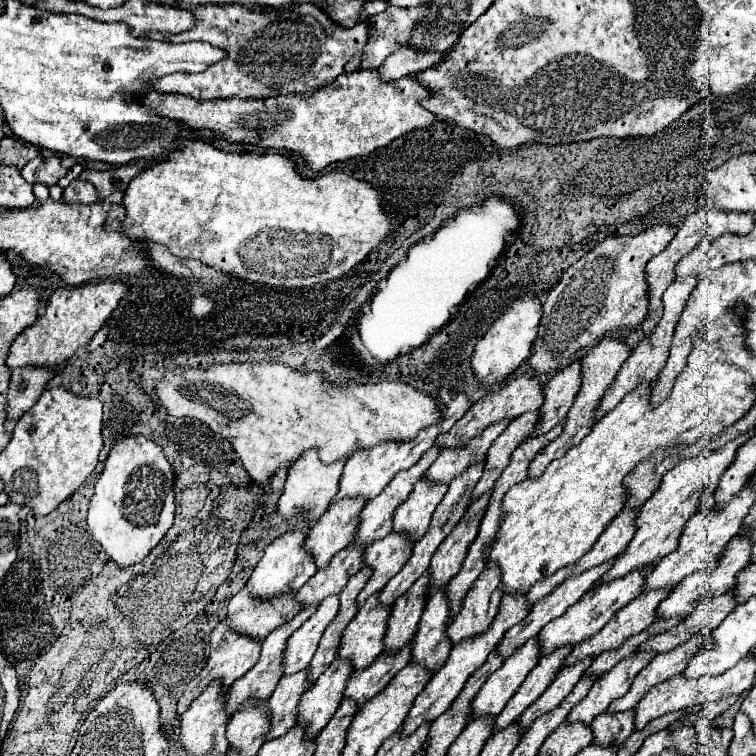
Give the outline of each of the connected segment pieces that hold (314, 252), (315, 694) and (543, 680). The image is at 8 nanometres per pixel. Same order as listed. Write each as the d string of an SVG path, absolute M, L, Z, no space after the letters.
M203 144L185 146L179 152L173 152L167 160L161 160L161 162L153 164L151 168L143 170L143 174L133 178L131 186L125 190L123 206L127 208L127 216L121 222L121 230L131 240L141 240L141 242L145 240L145 242L163 244L179 260L193 258L193 260L199 260L205 266L213 266L213 268L219 268L219 270L231 274L231 276L239 276L241 280L249 280L249 282L257 282L257 284L271 284L271 286L293 286L293 288L315 286L315 284L321 284L321 282L327 282L327 280L341 278L355 264L365 260L367 254L371 254L375 248L381 246L381 242L387 238L387 234L393 226L393 220L395 220L395 214L389 212L387 206L381 204L379 188L375 188L373 184L369 184L365 180L353 178L353 174L347 172L347 170L329 170L329 172L321 174L319 178L303 178L297 170L297 162L287 154L281 154L281 152L231 154L231 152L221 152L213 146L203 146Z
M335 658L335 662L331 662L331 666L315 680L315 686L303 692L297 704L297 726L305 726L307 740L317 736L339 708L343 700L343 686L349 676L351 666Z
M565 646L563 650L555 650L555 654L549 654L547 658L537 662L537 666L527 674L527 678L519 686L519 690L511 696L511 700L507 702L503 712L499 716L495 716L493 732L499 732L499 730L511 726L523 714L523 710L529 704L533 704L547 690L547 686L557 676L559 662L567 656L567 652L571 652L571 646Z

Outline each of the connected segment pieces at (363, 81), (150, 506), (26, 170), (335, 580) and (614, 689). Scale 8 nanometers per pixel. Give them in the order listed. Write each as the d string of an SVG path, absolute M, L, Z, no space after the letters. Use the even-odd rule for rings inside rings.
M369 68L341 74L335 82L311 96L287 94L263 100L195 100L181 94L161 94L151 90L145 96L145 102L151 104L157 114L187 122L191 128L209 128L223 134L229 142L257 142L265 148L295 152L305 158L311 170L323 170L333 162L367 156L411 130L435 124L437 116L421 106L421 100L429 96L431 90L417 80L417 74L385 82L381 80L379 70Z
M127 436L111 448L105 468L95 482L87 522L91 524L93 538L117 566L125 568L141 562L163 540L175 514L173 482L173 470L163 456L161 446L153 440L147 440L145 436Z
M43 154L35 156L33 160L29 160L29 162L27 162L27 164L21 168L23 178L25 178L27 182L31 182L31 184L33 184L33 182L35 182L35 176L33 176L33 174L35 174L35 170L37 170L37 168L39 168L43 162L45 162L45 156L43 156Z
M347 546L345 550L335 554L331 566L327 566L327 570L319 570L295 596L301 608L321 604L323 598L331 594L341 594L349 578L363 568L363 562L359 562L361 552L363 550L351 550L351 546Z
M631 654L629 658L621 660L611 672L607 672L601 680L597 680L589 694L571 710L571 714L567 716L567 724L575 724L575 722L583 722L583 724L591 724L595 716L599 716L603 710L607 710L607 706L625 696L635 680L635 676L651 662L651 654Z

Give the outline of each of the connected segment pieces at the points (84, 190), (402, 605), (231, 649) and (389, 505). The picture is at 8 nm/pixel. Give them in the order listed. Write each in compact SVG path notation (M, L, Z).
M77 178L73 180L65 192L63 192L63 202L81 202L81 204L93 204L97 202L97 190L93 184Z
M423 574L423 578L419 578L419 582L415 582L415 586L411 586L411 590L407 590L407 594L403 594L403 598L399 598L399 602L395 602L391 608L387 632L383 638L383 654L395 654L409 644L425 608L427 584L429 574Z
M223 620L215 626L213 634L211 634L211 656L209 656L209 662L207 666L201 670L201 674L189 682L187 690L183 692L183 696L179 698L177 702L177 716L181 716L189 706L191 702L215 680L221 682L221 690L225 692L237 678L241 678L247 670L251 670L251 666L257 662L259 658L259 650L261 650L261 642L251 642L251 638L243 638L243 634L231 634L227 630L227 626L223 626Z
M431 446L421 460L411 466L405 472L399 472L389 484L387 488L375 496L373 500L369 500L361 512L361 522L357 526L355 538L353 538L353 546L369 546L375 540L381 540L389 534L391 530L391 514L395 512L395 508L407 500L407 496L411 494L415 482L419 478L423 478L425 470L435 462L435 458L439 456L441 450L435 450L435 446Z

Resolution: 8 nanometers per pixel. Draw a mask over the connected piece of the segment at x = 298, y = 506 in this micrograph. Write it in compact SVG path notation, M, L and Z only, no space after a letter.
M309 450L289 470L285 490L279 498L279 510L277 510L279 516L283 516L283 518L305 518L305 520L317 522L325 514L331 498L335 496L343 466L345 466L345 460L343 462L333 462L333 464L323 464L319 460L319 456L315 454L315 450Z

